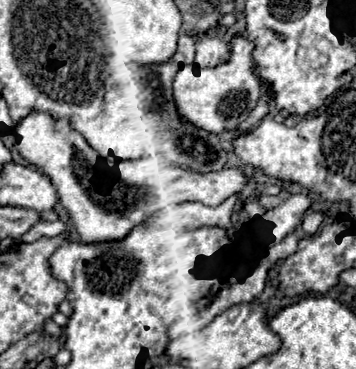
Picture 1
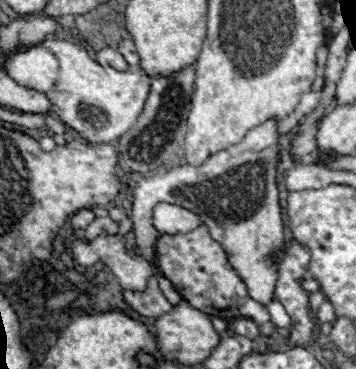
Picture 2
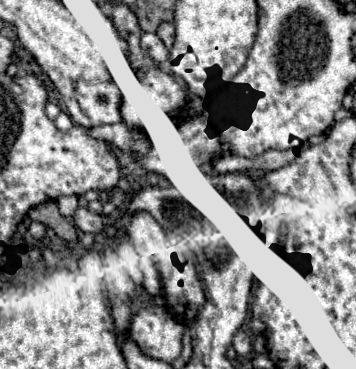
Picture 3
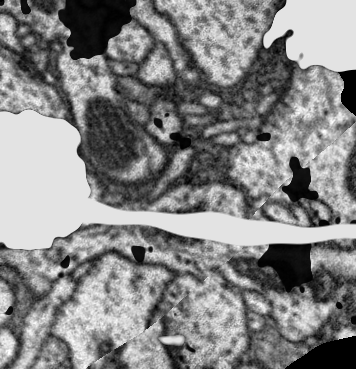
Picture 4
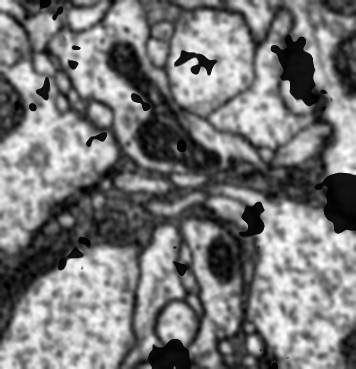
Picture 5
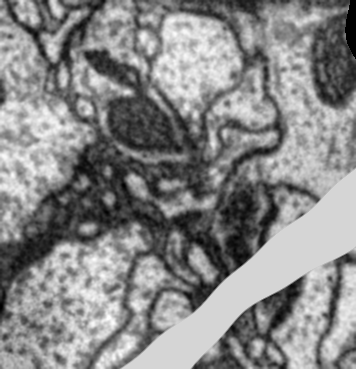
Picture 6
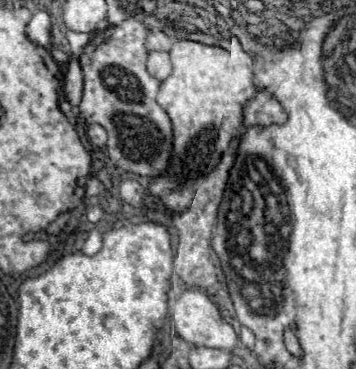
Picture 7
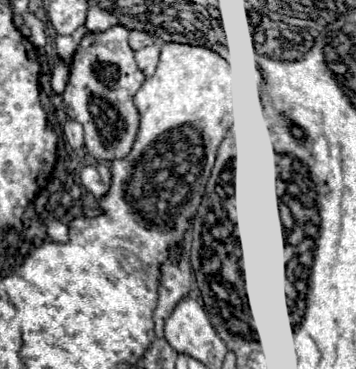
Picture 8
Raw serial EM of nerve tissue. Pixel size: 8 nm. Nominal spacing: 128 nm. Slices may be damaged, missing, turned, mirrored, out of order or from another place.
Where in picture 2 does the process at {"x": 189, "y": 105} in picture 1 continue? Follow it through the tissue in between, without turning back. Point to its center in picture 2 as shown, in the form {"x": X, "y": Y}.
{"x": 101, "y": 105}

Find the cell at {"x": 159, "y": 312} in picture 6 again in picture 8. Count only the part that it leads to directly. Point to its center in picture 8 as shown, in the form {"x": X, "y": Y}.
{"x": 189, "y": 330}

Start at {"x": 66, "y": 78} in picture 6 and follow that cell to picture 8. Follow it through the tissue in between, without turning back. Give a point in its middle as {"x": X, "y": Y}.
{"x": 60, "y": 75}

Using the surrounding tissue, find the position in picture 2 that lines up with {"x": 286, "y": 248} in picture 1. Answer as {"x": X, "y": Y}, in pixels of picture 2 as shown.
{"x": 92, "y": 271}

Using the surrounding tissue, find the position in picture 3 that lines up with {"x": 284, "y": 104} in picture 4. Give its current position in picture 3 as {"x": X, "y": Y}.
{"x": 32, "y": 216}

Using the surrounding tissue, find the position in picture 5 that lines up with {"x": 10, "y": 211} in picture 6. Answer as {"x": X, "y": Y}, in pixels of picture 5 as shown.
{"x": 21, "y": 222}

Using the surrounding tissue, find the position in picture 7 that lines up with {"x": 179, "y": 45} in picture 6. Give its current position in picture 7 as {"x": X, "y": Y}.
{"x": 190, "y": 66}

